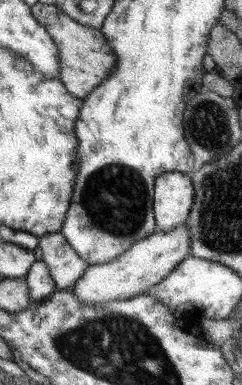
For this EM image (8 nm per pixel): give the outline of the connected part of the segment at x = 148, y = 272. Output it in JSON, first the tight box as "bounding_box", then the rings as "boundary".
{"bounding_box":[71,225,191,305],"boundary":[[[181,225],[171,231],[155,231],[133,243],[123,256],[109,263],[90,265],[71,287],[73,295],[82,301],[83,305],[90,305],[90,303],[106,303],[116,299],[133,299],[148,293],[181,264],[182,260],[191,256],[188,229],[185,225]]]}

